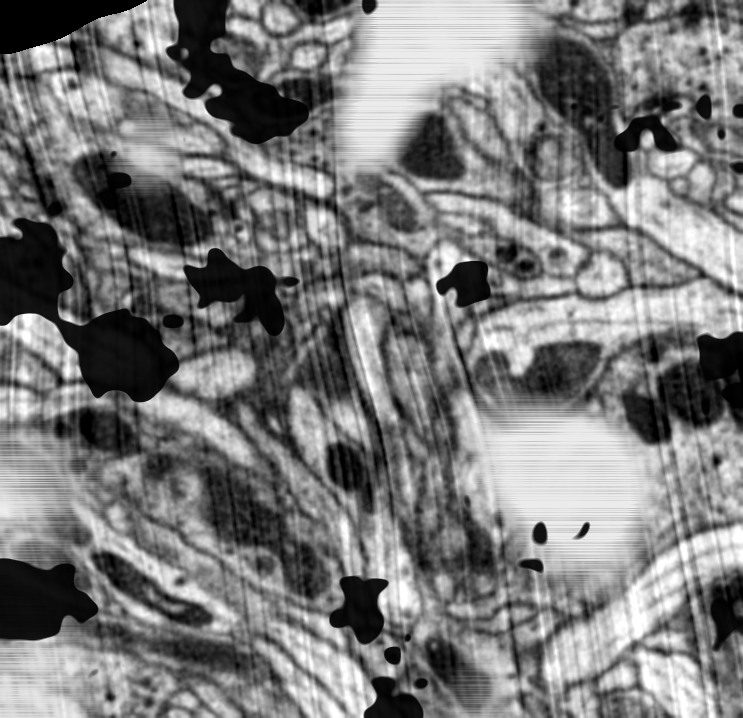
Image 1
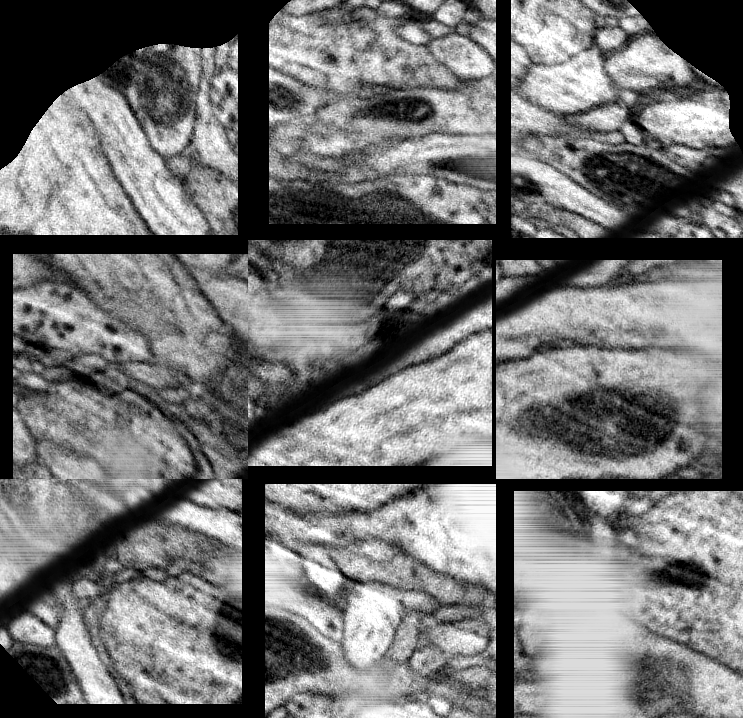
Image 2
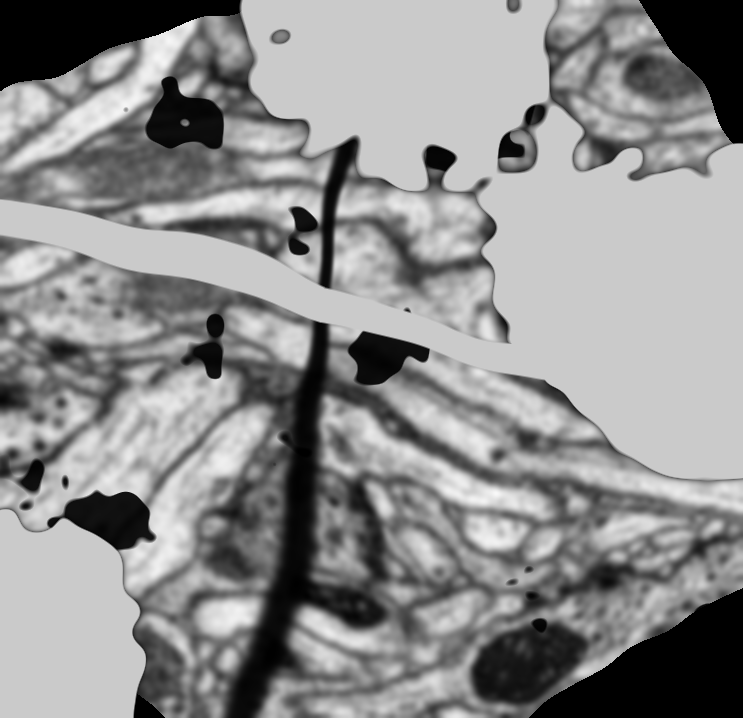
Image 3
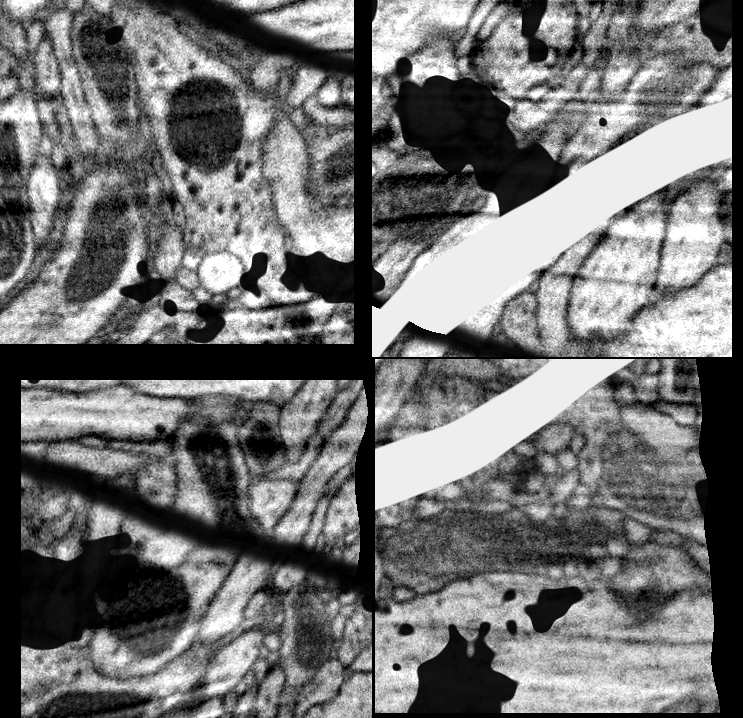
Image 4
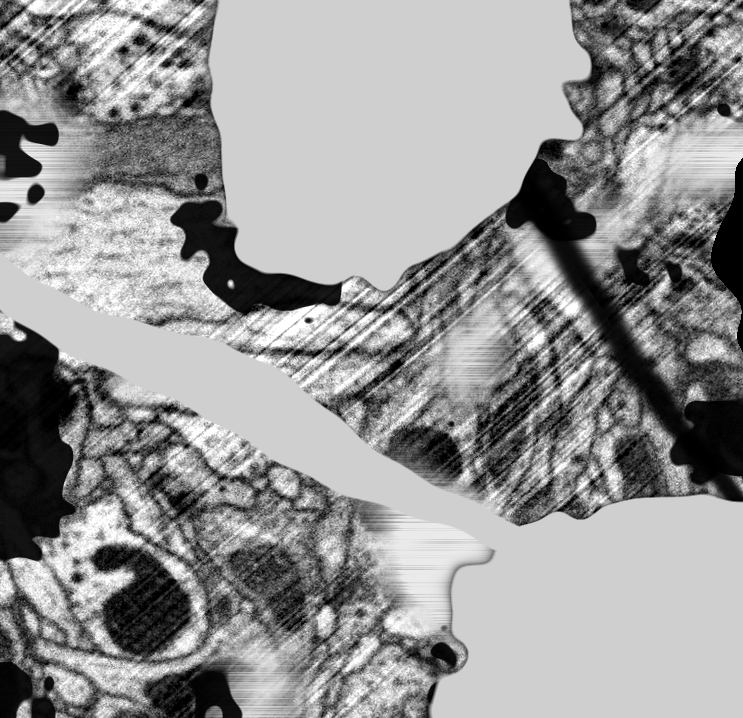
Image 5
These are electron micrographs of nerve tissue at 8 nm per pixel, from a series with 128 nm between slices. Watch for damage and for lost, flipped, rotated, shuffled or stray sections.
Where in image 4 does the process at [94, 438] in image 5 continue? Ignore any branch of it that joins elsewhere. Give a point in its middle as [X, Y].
[67, 456]

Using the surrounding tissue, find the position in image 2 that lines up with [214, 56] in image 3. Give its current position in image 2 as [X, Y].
[113, 602]

